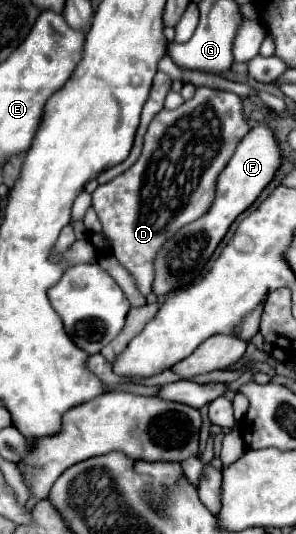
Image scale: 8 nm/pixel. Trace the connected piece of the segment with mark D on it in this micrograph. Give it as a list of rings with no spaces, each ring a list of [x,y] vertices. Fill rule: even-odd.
[[[201,85],[201,87],[197,87],[195,97],[191,101],[185,101],[175,111],[163,109],[163,111],[159,111],[159,115],[155,115],[155,119],[149,123],[149,129],[145,133],[143,153],[131,169],[127,169],[119,177],[115,177],[111,183],[99,185],[93,191],[93,209],[103,225],[105,237],[111,241],[113,255],[125,269],[129,269],[129,273],[135,277],[137,287],[143,295],[151,293],[151,285],[155,279],[153,261],[155,261],[159,249],[181,227],[197,221],[199,217],[203,217],[209,211],[209,207],[215,199],[217,177],[223,171],[223,167],[229,163],[229,159],[233,157],[237,143],[249,131],[251,131],[251,127],[249,127],[249,123],[245,123],[243,105],[241,105],[239,95]]]

